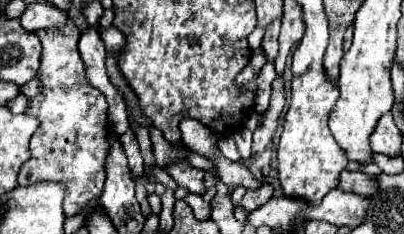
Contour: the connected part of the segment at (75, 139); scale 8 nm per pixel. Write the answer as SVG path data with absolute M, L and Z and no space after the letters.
M68 16L60 28L42 30L40 56L40 92L30 98L26 114L38 118L40 126L30 138L32 158L22 166L18 184L32 182L60 182L64 186L64 214L66 218L80 214L84 208L100 210L100 194L104 188L104 162L110 150L106 138L108 104L102 92L92 88L84 76L84 62L78 54L80 28Z

